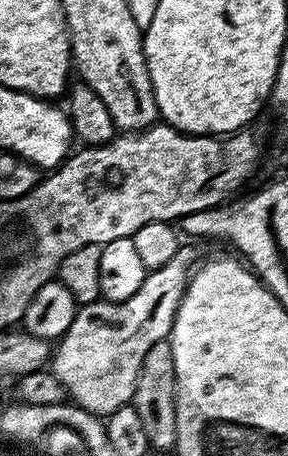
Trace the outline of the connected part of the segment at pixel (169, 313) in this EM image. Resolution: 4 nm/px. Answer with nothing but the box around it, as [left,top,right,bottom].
[51,246,196,418]

